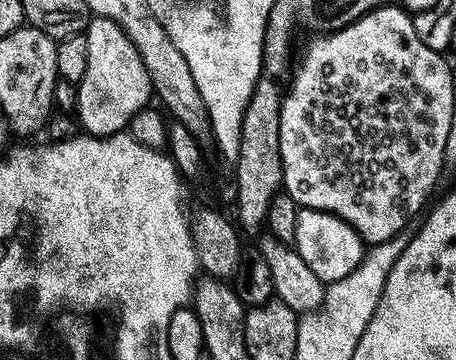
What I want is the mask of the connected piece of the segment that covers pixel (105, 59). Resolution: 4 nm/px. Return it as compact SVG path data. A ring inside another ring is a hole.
M94 16L89 22L87 32L84 34L87 43L87 71L83 79L76 82L77 104L75 114L81 120L81 125L90 137L111 137L114 133L122 132L128 126L139 110L150 104L153 84L149 82L147 67L131 39L111 19Z

